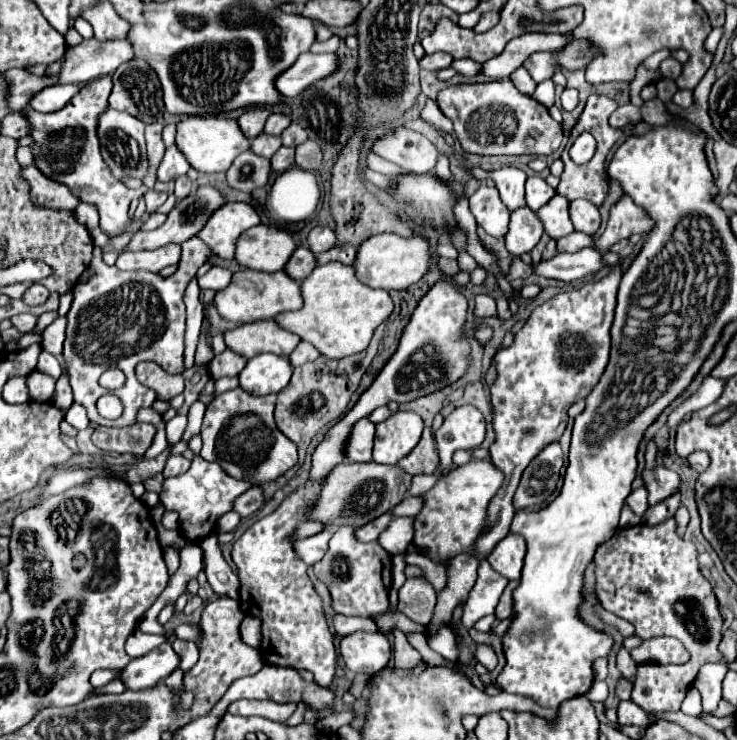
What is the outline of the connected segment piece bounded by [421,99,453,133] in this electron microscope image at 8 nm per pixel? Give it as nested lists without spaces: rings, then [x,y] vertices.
[[[427,99],[427,101],[425,101],[425,107],[423,107],[423,111],[421,111],[421,117],[423,117],[425,121],[429,121],[431,125],[435,125],[435,127],[447,131],[447,133],[453,133],[451,121],[441,113],[441,109],[437,107],[437,103],[435,103],[433,99]]]

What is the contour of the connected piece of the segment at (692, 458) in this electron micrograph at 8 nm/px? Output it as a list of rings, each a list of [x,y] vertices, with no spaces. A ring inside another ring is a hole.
[[[703,451],[691,453],[687,459],[689,459],[689,465],[691,465],[695,471],[705,471],[705,469],[709,467],[709,455],[703,453]]]

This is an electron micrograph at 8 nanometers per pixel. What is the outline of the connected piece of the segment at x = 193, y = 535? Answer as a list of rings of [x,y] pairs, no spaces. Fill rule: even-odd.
[[[195,457],[189,471],[183,475],[165,479],[163,491],[159,495],[165,509],[173,509],[179,513],[179,529],[191,541],[201,541],[203,537],[215,533],[217,519],[233,509],[233,499],[247,491],[251,483],[243,483],[239,479],[231,479],[217,463],[209,463],[201,457]]]

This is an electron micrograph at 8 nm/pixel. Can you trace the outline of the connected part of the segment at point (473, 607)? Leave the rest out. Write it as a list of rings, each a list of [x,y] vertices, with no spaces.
[[[483,559],[479,565],[477,581],[475,581],[473,589],[469,591],[469,596],[463,606],[461,625],[465,629],[473,629],[473,625],[481,617],[493,613],[505,587],[507,587],[507,579],[501,577],[499,573],[495,573],[491,569],[491,565]]]

